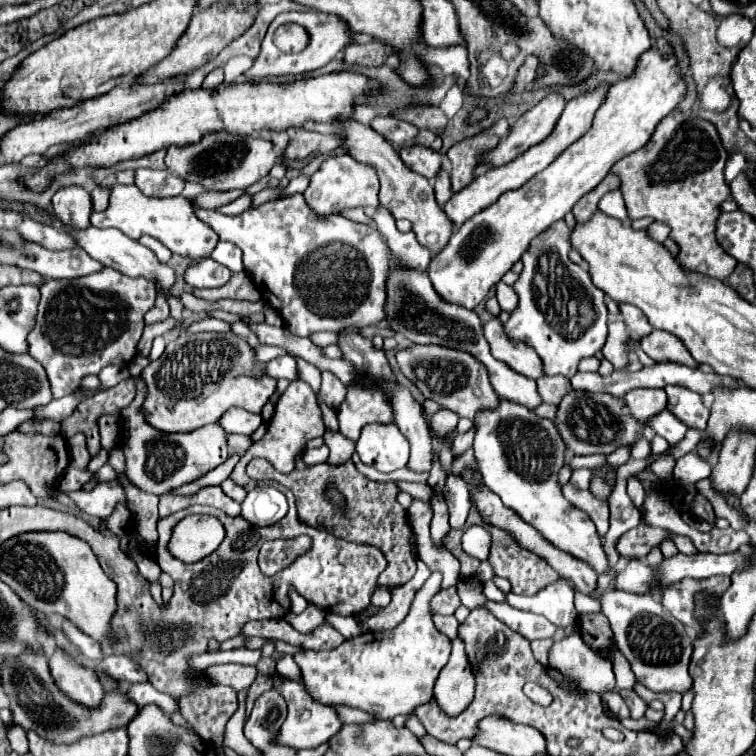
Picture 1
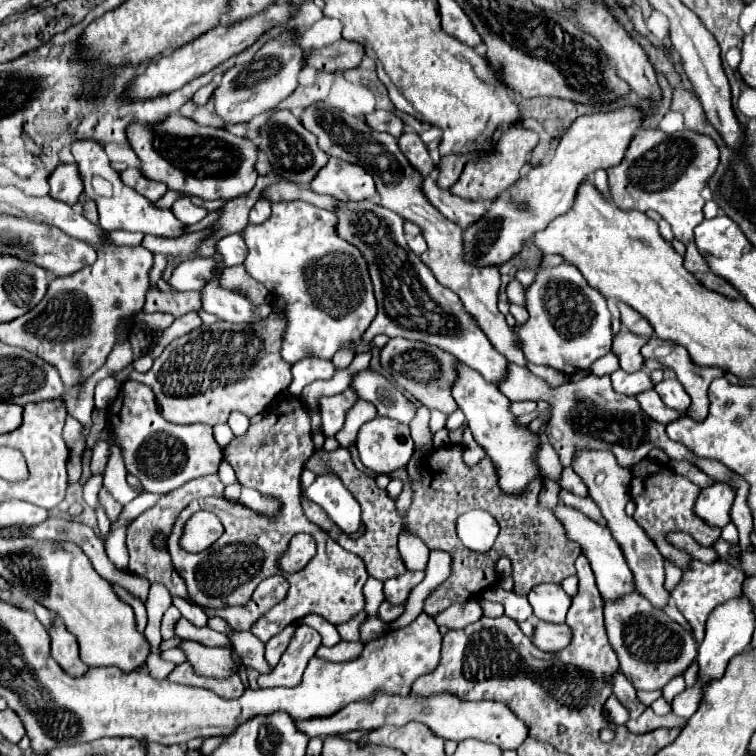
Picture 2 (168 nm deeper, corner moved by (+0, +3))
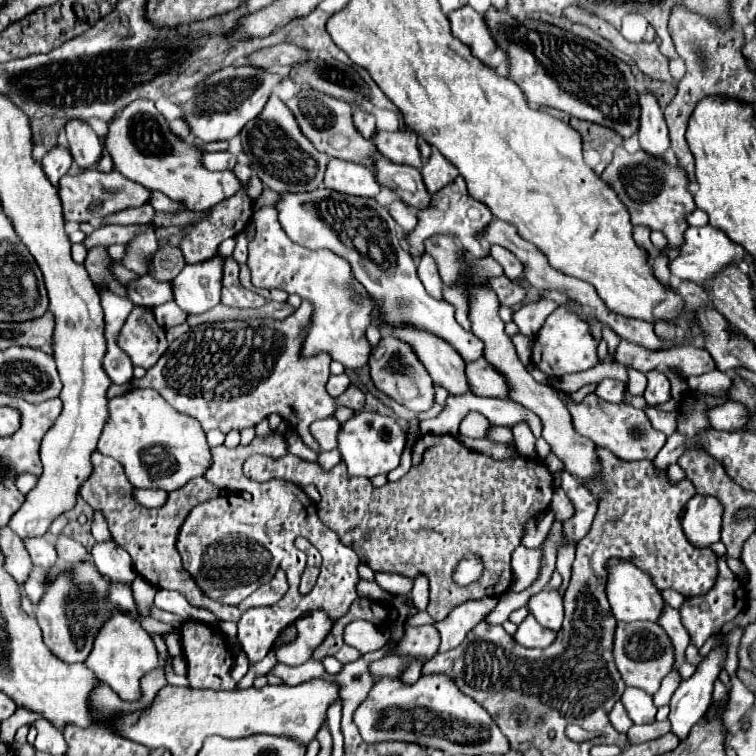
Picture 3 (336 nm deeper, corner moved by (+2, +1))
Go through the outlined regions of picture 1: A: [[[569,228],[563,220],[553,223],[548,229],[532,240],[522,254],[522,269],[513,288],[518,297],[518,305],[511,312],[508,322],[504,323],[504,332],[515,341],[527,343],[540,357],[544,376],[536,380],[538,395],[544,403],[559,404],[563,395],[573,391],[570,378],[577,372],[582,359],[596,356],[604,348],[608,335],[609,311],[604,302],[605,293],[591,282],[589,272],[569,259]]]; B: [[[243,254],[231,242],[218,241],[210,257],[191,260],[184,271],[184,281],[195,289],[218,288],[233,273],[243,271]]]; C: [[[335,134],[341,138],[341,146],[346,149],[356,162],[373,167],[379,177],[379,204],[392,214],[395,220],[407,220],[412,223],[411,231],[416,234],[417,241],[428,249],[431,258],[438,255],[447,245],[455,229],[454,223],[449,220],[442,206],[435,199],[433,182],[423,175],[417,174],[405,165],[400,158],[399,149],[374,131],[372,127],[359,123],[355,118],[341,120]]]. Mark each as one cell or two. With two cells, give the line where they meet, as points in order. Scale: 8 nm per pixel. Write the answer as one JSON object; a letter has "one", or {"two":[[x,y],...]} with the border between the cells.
{"A":{"two":[[544,376],[559,374],[568,380]]},"B":{"two":[[209,257],[225,266],[232,273]]},"C":"one"}

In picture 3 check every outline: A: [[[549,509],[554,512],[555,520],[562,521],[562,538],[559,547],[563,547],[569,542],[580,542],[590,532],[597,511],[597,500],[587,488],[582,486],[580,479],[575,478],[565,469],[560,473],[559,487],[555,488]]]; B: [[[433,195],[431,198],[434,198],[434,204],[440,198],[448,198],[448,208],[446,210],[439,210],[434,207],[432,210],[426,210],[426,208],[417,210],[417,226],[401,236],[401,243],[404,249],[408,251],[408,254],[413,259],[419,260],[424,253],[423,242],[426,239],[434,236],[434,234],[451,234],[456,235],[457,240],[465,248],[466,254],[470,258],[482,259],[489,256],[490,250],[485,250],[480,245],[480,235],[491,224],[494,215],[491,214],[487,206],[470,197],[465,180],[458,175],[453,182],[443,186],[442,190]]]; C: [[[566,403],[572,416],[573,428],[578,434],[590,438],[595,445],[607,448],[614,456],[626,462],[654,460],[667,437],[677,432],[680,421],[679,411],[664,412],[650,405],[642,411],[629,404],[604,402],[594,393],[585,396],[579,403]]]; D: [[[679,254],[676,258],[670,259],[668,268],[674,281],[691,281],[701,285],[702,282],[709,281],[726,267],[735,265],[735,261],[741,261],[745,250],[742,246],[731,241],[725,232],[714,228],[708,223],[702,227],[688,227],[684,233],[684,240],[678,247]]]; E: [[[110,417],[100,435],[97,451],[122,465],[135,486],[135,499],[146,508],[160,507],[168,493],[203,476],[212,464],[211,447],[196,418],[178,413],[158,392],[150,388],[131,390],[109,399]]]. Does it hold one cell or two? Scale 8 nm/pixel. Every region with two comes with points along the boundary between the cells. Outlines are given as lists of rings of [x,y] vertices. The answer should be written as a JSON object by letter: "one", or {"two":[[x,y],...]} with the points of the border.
{"A":{"two":[[558,487],[573,505],[573,514],[562,521]]},"B":"one","C":{"two":[[644,410],[651,425],[666,437]]},"D":"one","E":{"two":[[135,489],[160,488],[168,492]]}}

